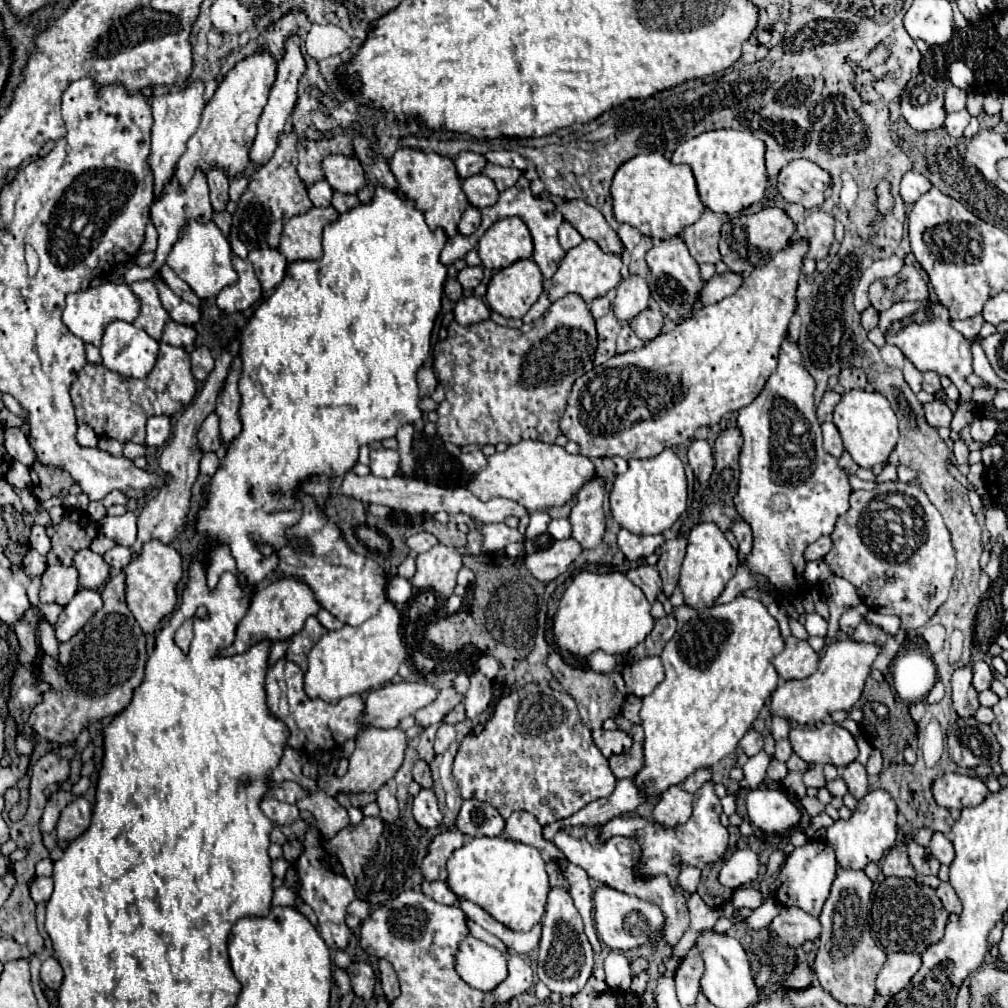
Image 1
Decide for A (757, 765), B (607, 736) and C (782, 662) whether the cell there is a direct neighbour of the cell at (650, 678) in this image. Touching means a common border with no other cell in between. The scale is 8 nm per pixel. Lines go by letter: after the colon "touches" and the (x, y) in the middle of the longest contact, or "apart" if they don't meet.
A: apart
B: apart
C: apart

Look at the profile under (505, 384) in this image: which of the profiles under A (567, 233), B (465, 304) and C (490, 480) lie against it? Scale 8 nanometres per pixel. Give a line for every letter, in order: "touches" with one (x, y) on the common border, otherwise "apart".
A: apart
B: touches (470, 323)
C: touches (534, 440)

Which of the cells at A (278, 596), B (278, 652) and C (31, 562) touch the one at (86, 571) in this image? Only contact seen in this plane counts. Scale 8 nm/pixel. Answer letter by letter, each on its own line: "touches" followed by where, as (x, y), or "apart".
A: apart
B: apart
C: apart

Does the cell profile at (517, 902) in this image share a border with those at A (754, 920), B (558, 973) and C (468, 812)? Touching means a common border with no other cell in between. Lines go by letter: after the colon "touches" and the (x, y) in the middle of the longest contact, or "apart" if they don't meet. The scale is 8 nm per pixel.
A: apart
B: touches (545, 905)
C: touches (484, 835)

